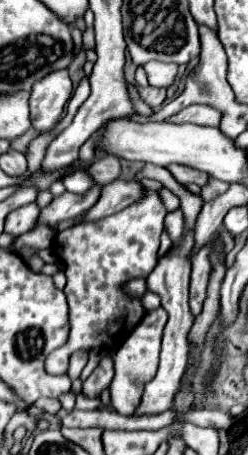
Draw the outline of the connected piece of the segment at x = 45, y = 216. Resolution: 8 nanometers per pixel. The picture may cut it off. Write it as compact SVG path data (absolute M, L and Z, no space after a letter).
M93 186L87 190L87 194L71 194L65 192L63 196L57 196L47 208L41 210L39 216L39 224L45 224L49 228L53 228L57 222L73 218L85 210L89 210L101 194L101 186Z

